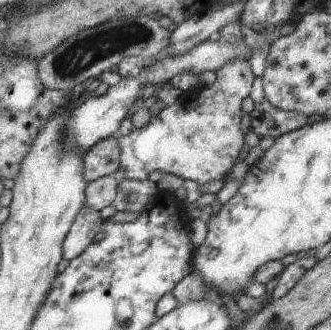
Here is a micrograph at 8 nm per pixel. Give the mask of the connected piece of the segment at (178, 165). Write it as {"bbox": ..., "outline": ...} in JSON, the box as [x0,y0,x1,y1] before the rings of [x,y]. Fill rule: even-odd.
{"bbox":[117,60,255,186],"outline":[[[234,60],[233,62],[225,63],[223,66],[220,66],[220,69],[216,70],[216,81],[214,81],[212,86],[202,86],[200,91],[196,93],[187,93],[183,98],[179,98],[175,101],[174,104],[162,108],[162,110],[157,114],[153,115],[149,122],[141,127],[134,128],[128,135],[117,135],[117,144],[120,150],[119,164],[120,168],[125,169],[125,178],[126,180],[138,180],[140,181],[143,177],[147,178],[152,171],[161,171],[162,173],[172,173],[176,177],[182,177],[182,179],[192,179],[196,181],[200,186],[204,183],[210,183],[210,181],[222,181],[229,180],[229,173],[237,162],[237,157],[240,155],[240,149],[244,147],[244,135],[240,130],[240,121],[242,121],[242,101],[250,95],[250,89],[252,89],[252,82],[254,81],[255,75],[250,70],[250,61],[248,60]]]}

